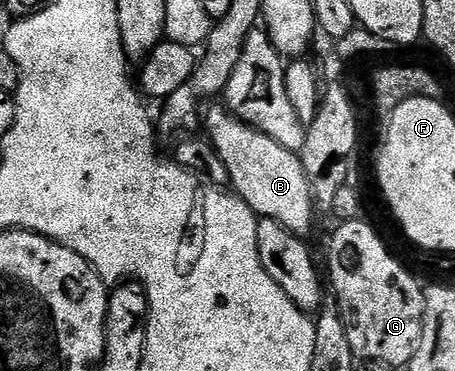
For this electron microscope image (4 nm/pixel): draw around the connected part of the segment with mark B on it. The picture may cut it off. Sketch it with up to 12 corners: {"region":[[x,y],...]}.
{"region":[[207,108],[203,130],[230,187],[260,219],[312,227],[299,154]]}

